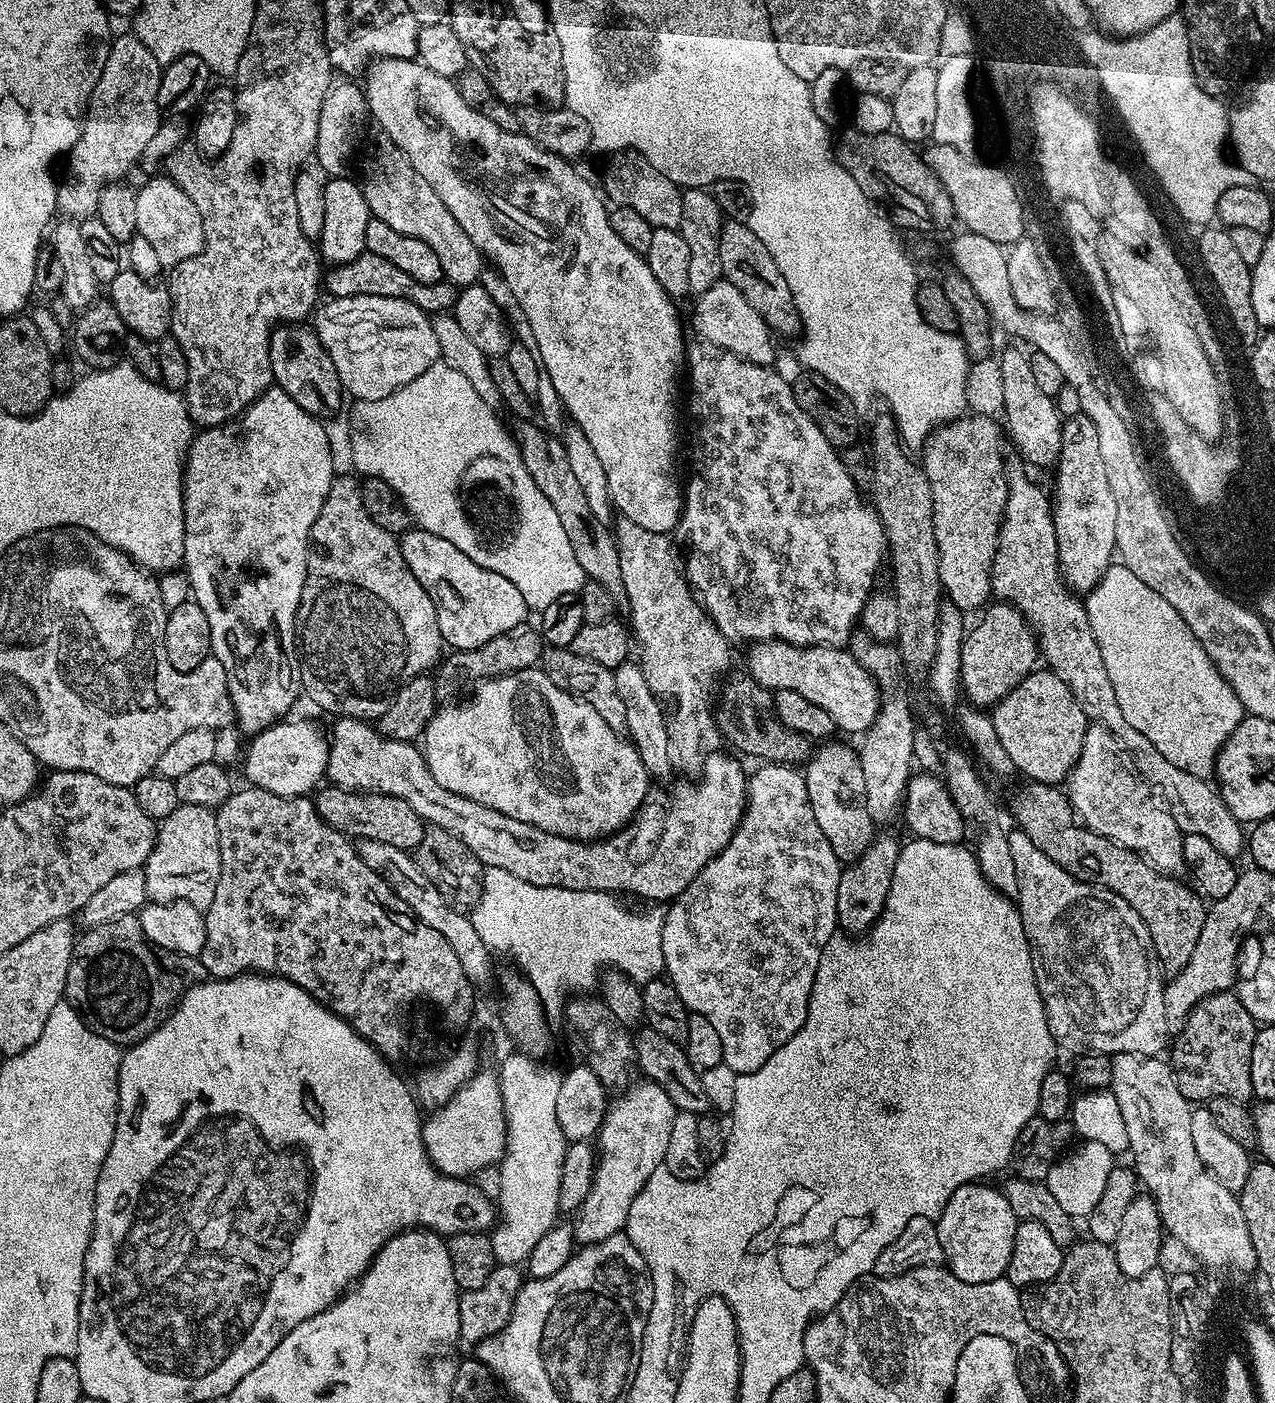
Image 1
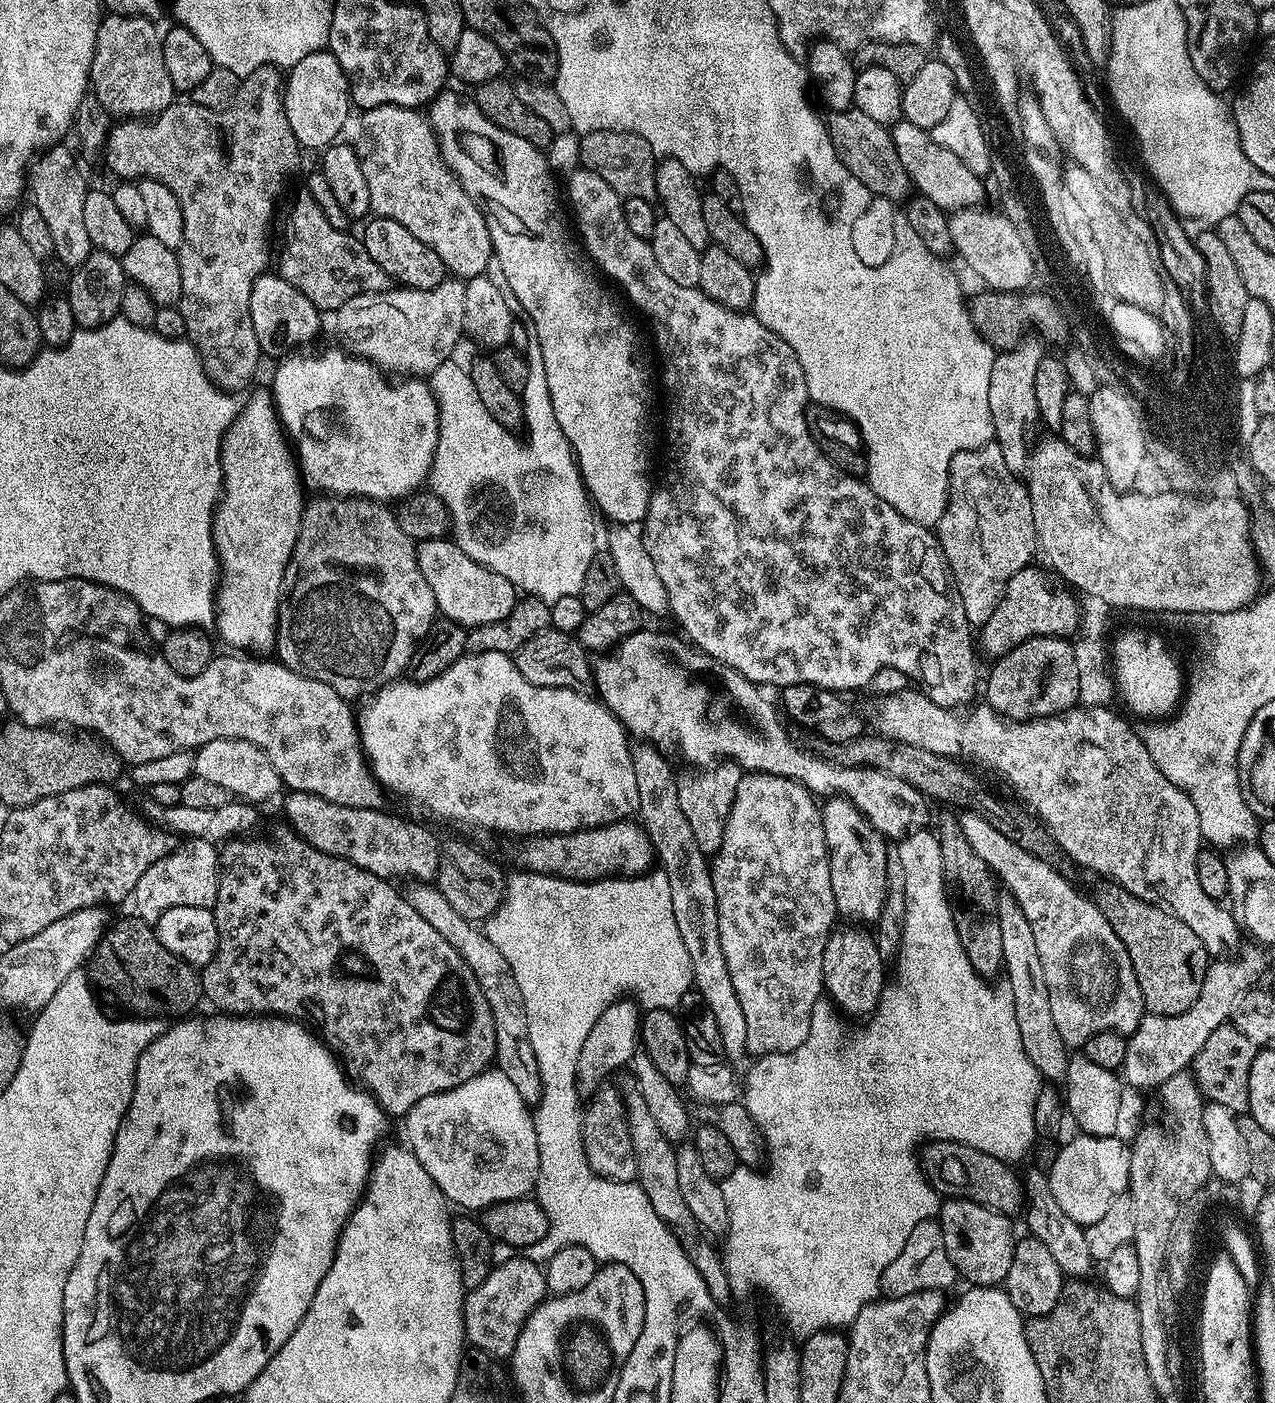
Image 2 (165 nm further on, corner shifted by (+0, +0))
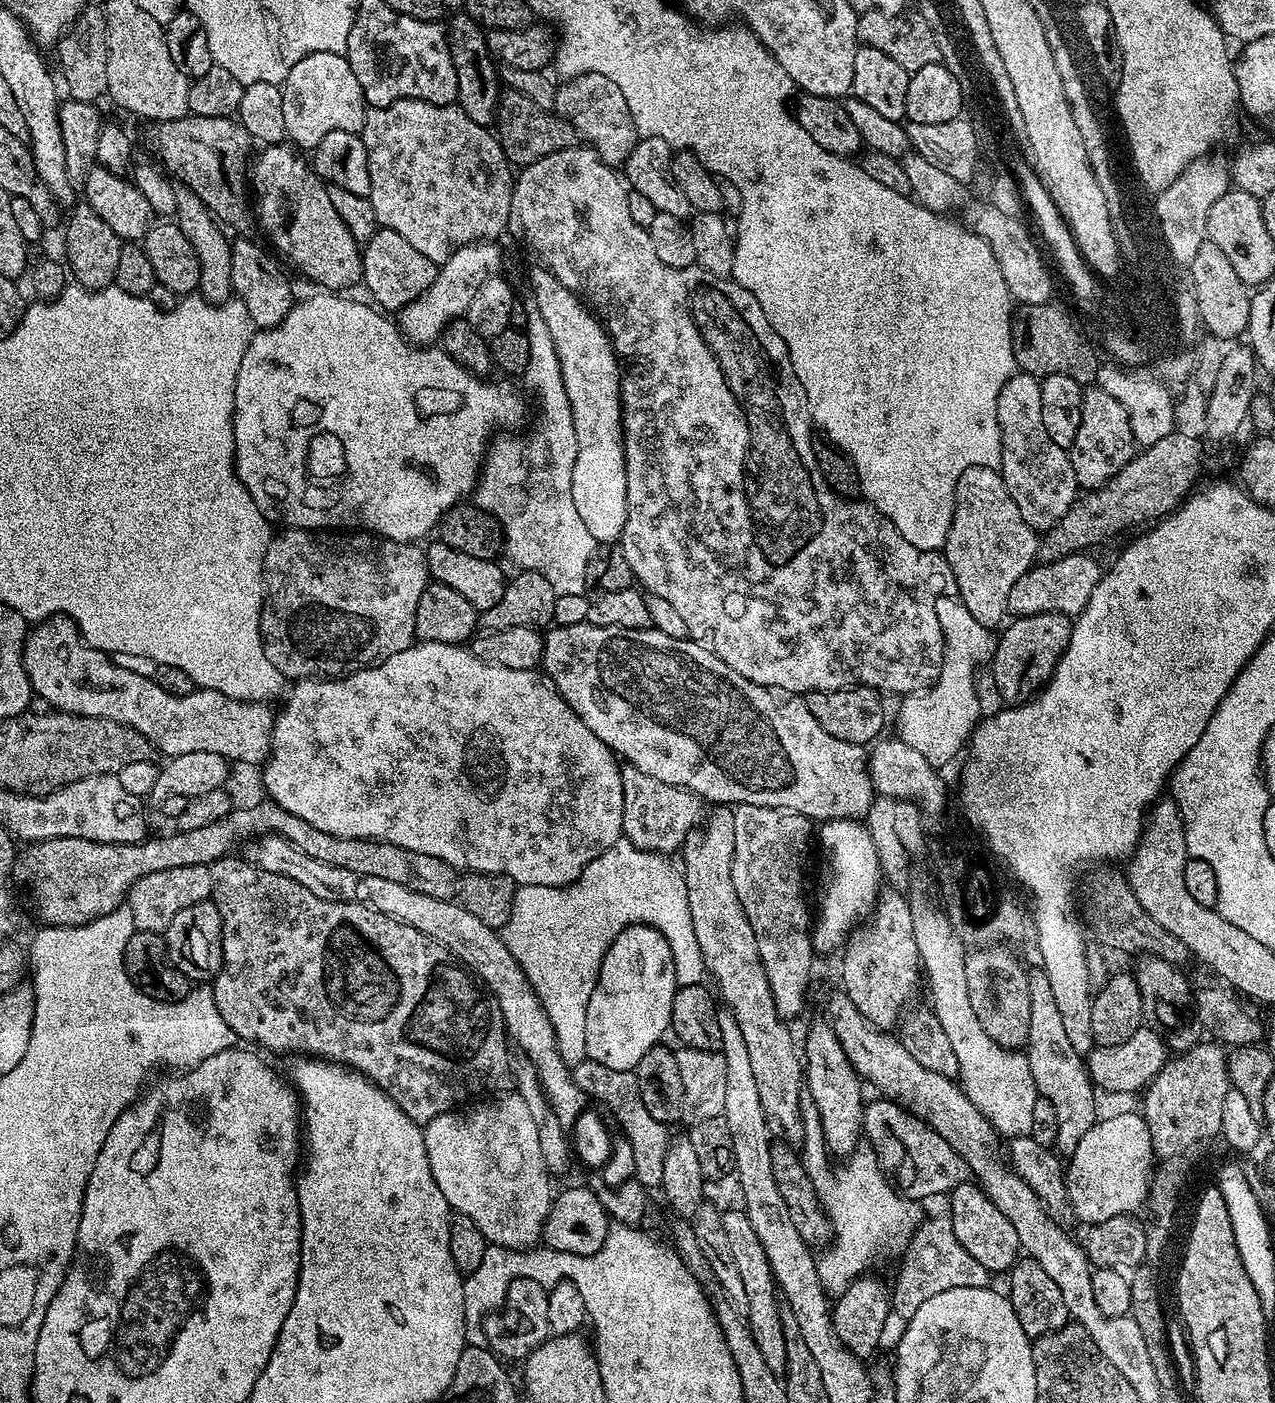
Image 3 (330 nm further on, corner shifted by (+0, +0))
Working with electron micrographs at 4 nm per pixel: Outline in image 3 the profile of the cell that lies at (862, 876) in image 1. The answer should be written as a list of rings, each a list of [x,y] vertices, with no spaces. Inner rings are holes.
[[[827,1022],[816,1024],[808,1032],[804,1044],[802,1040],[802,1080],[806,1085],[806,1096],[810,1099],[811,1107],[815,1108],[820,1125],[824,1131],[824,1142],[827,1151],[833,1157],[847,1158],[857,1151],[858,1145],[862,1140],[862,1125],[864,1123],[864,1105],[866,1103],[866,1095],[860,1087],[862,1081],[850,1058],[846,1056],[846,1050],[842,1050],[842,1042],[838,1042],[838,1038],[833,1034],[831,1026]]]

